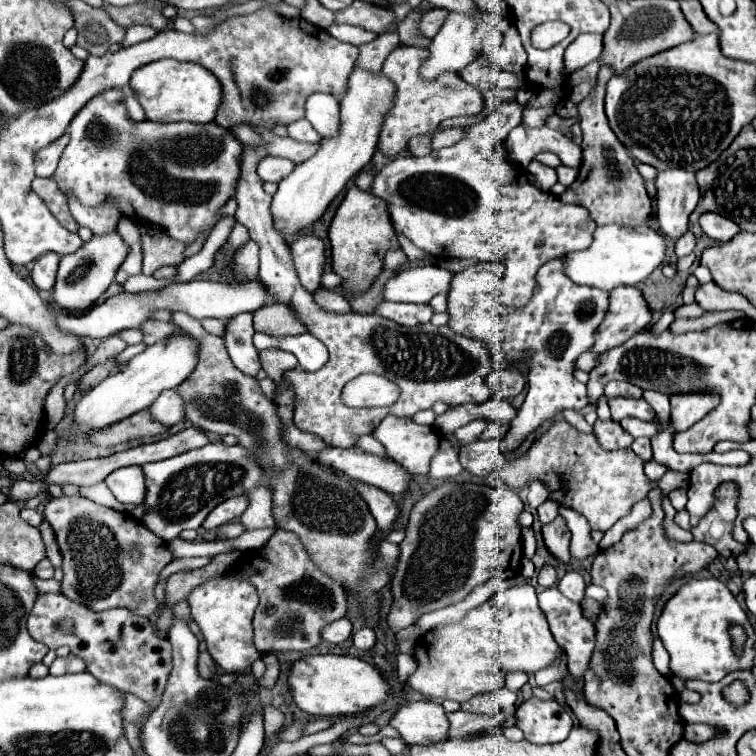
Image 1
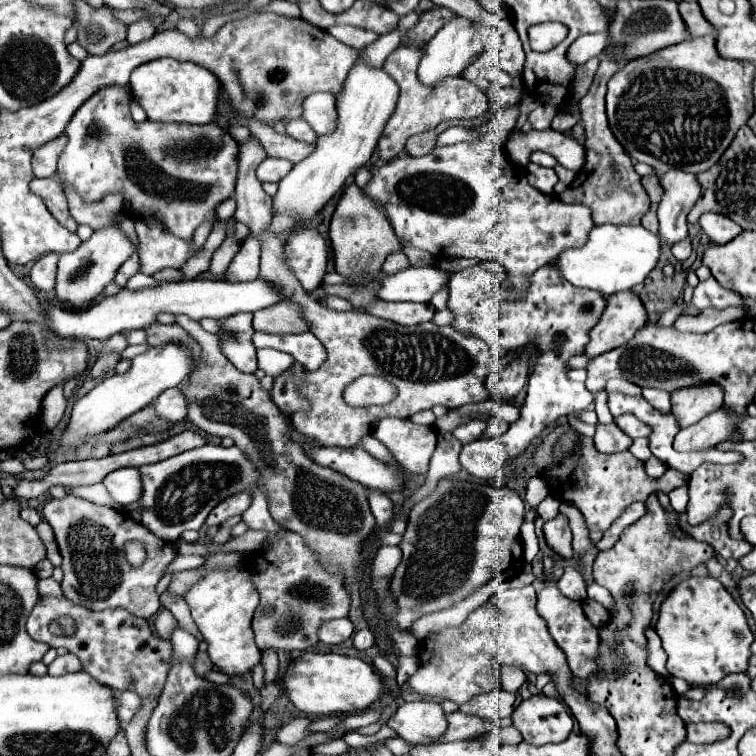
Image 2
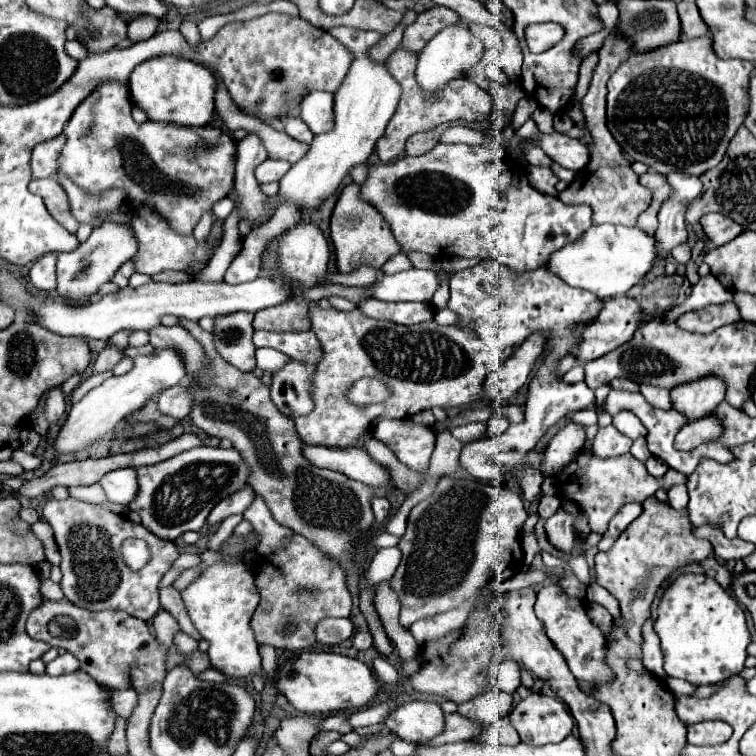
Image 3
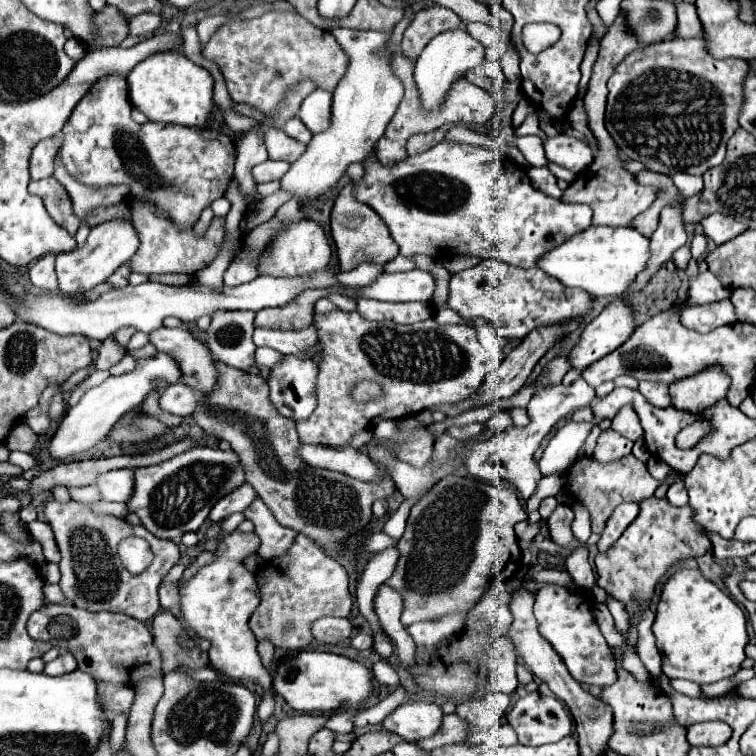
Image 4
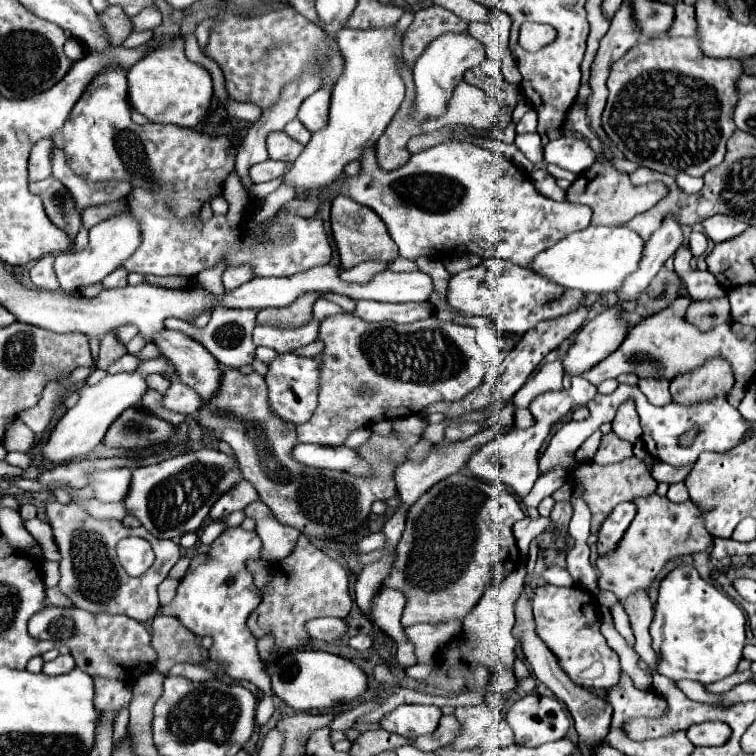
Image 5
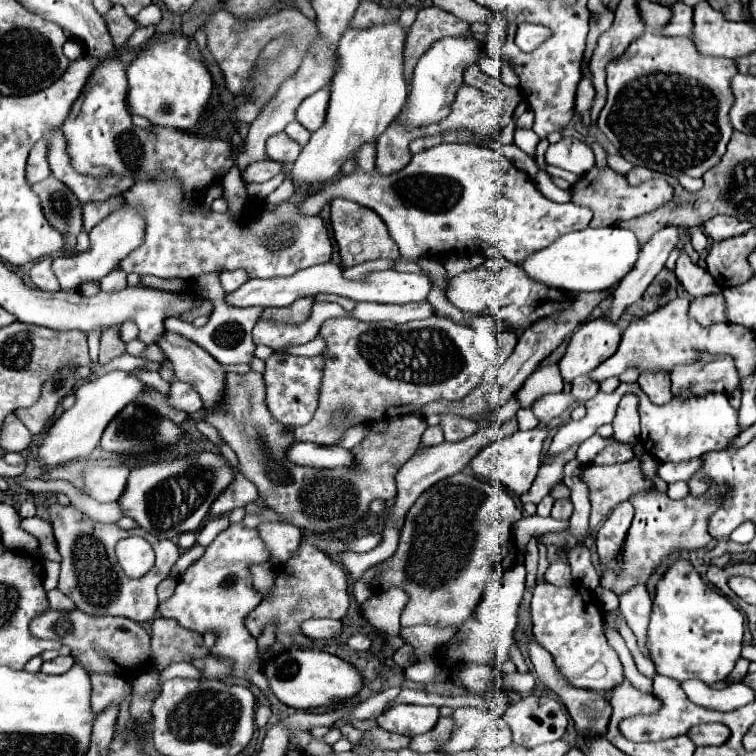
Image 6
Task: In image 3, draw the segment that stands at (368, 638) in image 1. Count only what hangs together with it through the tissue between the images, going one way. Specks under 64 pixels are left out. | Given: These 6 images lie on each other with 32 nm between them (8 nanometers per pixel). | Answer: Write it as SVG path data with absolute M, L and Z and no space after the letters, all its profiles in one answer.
M368 630L356 632L356 634L352 636L352 646L354 646L356 650L368 650L368 648L372 646L372 634L370 634Z

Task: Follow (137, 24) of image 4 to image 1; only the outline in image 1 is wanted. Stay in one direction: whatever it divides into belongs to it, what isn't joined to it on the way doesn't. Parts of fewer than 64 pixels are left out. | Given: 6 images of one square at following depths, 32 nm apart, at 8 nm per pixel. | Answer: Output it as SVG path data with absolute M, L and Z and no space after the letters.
M130 26L126 30L126 36L124 40L120 42L122 46L132 46L132 44L138 44L142 40L150 40L152 36L156 36L156 30L150 28L150 26Z

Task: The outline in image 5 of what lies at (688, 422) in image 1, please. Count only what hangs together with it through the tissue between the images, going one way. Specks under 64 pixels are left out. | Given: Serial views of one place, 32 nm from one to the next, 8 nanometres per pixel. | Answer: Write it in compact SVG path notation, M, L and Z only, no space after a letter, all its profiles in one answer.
M706 362L704 366L684 372L670 382L672 402L676 404L702 404L716 396L726 396L734 386L728 362Z

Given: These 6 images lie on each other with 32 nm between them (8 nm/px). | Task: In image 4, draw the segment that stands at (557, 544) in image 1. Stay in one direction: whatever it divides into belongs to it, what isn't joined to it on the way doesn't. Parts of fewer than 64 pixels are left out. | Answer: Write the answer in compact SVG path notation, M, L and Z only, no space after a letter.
M558 504L554 514L546 520L546 526L550 530L550 538L552 538L554 544L564 546L564 548L572 548L574 546L574 534L570 530L572 520L574 520L574 512L568 506Z

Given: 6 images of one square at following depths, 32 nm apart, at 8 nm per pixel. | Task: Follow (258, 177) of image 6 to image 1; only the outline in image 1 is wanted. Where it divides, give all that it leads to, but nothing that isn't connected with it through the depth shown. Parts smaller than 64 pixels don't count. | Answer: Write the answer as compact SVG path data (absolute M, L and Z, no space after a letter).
M264 156L260 158L260 164L258 164L258 176L264 182L280 182L284 176L292 172L292 168L296 168L292 160L278 158L278 156Z

